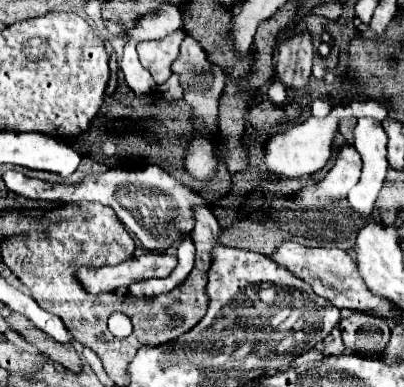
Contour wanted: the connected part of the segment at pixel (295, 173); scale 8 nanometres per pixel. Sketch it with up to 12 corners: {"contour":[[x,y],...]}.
{"contour":[[351,100],[327,118],[309,117],[263,143],[267,173],[303,177],[331,157],[339,119],[370,115],[385,105]]}

